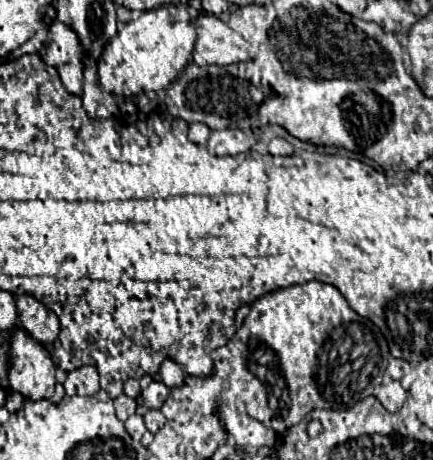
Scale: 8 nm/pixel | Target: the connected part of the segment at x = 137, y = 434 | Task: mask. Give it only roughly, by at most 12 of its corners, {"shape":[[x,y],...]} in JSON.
{"shape":[[139,414],[125,422],[125,428],[133,440],[141,440],[147,432],[143,416]]}

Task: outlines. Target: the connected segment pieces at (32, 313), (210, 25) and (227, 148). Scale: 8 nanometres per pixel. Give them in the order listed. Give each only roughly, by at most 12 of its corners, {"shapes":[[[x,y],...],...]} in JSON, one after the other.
{"shapes":[[[19,296],[25,332],[39,344],[53,344],[59,318],[33,296]],[[215,14],[197,18],[193,60],[237,64],[255,48]],[[213,130],[207,148],[215,156],[247,152],[251,130]]]}

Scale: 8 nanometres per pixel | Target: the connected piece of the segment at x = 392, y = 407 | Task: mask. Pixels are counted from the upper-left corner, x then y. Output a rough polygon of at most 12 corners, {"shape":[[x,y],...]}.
{"shape":[[399,380],[379,386],[377,400],[397,412],[407,398]]}

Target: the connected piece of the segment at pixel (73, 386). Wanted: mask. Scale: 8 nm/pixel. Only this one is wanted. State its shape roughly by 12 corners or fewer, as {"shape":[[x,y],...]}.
{"shape":[[91,366],[69,372],[65,392],[95,396],[99,372]]}

